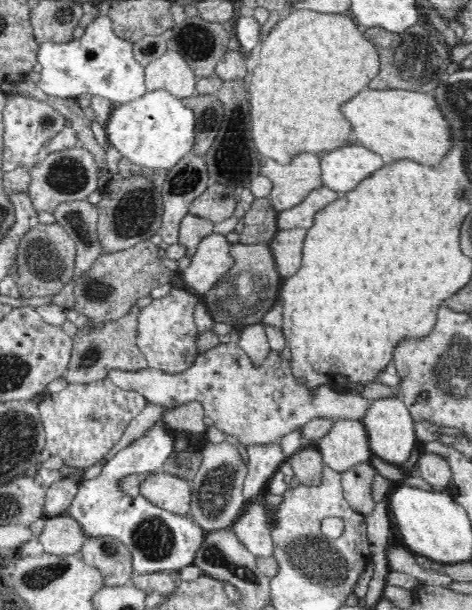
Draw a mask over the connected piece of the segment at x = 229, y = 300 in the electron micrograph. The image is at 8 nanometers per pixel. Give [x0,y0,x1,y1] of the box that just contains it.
[198,241,281,337]

